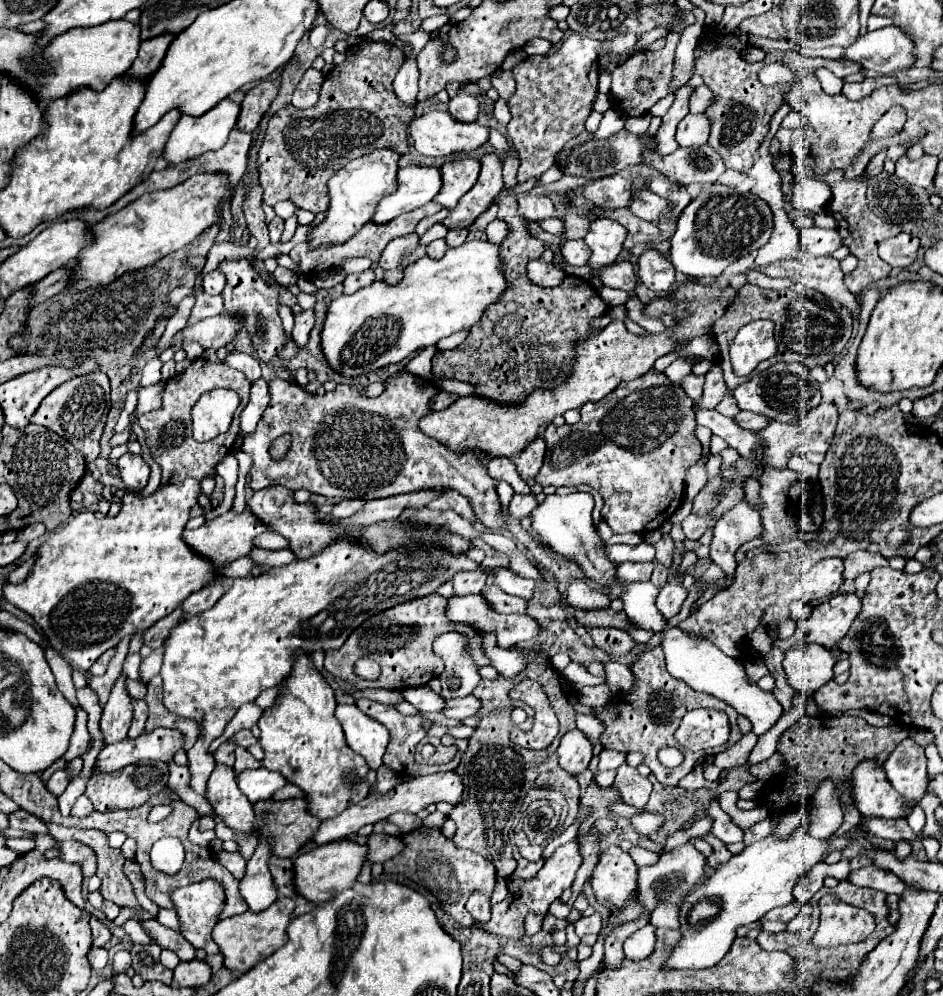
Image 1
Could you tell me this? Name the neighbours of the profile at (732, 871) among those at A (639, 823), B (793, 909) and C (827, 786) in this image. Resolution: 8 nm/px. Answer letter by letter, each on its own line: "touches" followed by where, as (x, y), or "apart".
A: apart
B: touches (777, 907)
C: touches (812, 835)

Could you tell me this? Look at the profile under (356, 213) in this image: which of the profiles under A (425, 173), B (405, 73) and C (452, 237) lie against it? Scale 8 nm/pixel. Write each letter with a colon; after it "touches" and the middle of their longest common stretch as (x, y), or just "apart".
A: touches (386, 195)
B: apart
C: apart

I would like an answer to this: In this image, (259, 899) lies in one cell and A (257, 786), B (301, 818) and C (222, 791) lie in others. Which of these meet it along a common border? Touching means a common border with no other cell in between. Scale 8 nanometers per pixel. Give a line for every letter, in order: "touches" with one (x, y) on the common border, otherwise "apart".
A: apart
B: touches (271, 840)
C: touches (255, 848)

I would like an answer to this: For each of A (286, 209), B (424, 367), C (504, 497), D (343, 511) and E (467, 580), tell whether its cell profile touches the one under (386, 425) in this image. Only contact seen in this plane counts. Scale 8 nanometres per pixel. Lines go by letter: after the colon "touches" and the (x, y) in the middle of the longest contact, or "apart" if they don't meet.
A: apart
B: touches (416, 375)
C: touches (497, 495)
D: touches (352, 498)
E: apart

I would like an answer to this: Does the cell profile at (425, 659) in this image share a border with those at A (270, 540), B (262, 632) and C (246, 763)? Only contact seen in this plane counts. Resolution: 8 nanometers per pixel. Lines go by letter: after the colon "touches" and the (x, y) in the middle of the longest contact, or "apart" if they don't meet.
A: apart
B: touches (376, 613)
C: apart

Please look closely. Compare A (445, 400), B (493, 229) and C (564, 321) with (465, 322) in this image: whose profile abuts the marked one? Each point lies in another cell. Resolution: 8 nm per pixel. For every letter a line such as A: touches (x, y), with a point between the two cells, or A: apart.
A: apart
B: touches (492, 241)
C: touches (502, 295)

